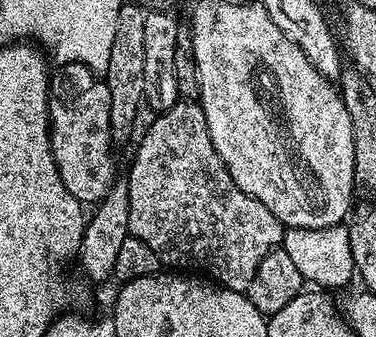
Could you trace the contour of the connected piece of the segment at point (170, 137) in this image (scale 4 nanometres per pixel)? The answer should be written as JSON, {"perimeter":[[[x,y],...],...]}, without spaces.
{"perimeter":[[[179,101],[172,105],[172,109],[155,114],[153,118],[150,128],[143,133],[142,140],[138,143],[138,152],[135,153],[134,161],[130,165],[130,173],[125,176],[128,183],[127,229],[129,234],[135,235],[140,241],[144,241],[144,245],[148,245],[148,249],[152,249],[152,253],[156,253],[159,264],[166,266],[167,263],[170,266],[167,268],[170,269],[194,269],[190,267],[202,266],[207,271],[203,272],[213,282],[233,291],[245,293],[249,289],[249,283],[256,275],[257,266],[260,265],[271,250],[281,244],[284,234],[282,222],[268,209],[264,209],[264,205],[260,205],[260,201],[256,201],[256,197],[244,193],[244,189],[240,189],[240,185],[236,185],[236,181],[232,181],[224,161],[220,161],[220,153],[216,153],[216,145],[212,145],[212,137],[208,133],[208,121],[204,117],[204,109],[201,102]]]}

